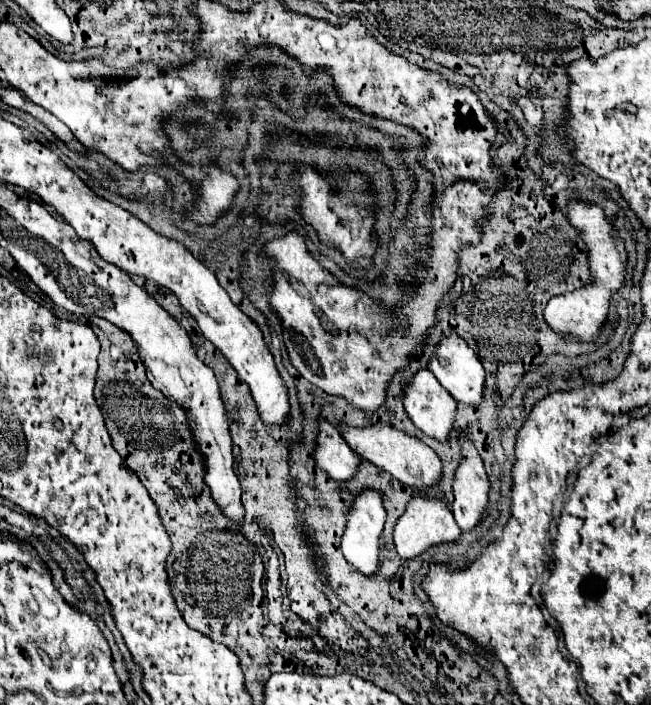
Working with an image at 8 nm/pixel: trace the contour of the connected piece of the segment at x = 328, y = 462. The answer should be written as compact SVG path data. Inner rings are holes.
M322 422L320 430L322 432L318 436L318 450L316 450L318 466L338 482L352 480L362 466L360 454L342 438L342 434L338 434L334 426Z

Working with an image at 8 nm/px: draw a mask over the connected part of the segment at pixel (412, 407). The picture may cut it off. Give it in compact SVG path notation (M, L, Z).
M420 370L406 388L404 408L412 422L434 440L448 444L456 418L454 398L438 384L430 370Z

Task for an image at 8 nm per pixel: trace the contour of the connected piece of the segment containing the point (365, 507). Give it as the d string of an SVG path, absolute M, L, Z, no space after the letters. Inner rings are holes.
M364 490L356 502L354 502L354 508L350 510L348 514L348 526L344 530L344 536L342 536L342 552L344 552L344 558L358 570L362 572L364 576L372 578L380 572L380 536L382 536L382 530L384 530L384 522L386 522L386 512L382 508L382 500L380 500L380 494L378 492L372 492L372 490Z

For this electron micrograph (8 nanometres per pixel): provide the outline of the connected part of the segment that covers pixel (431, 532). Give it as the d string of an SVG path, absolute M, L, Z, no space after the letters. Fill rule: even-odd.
M412 498L412 502L408 504L404 516L400 516L396 528L394 528L394 544L396 544L396 552L404 558L404 560L412 560L416 556L420 556L422 552L436 548L440 544L454 544L460 540L460 528L454 522L454 516L450 512L450 508L446 508L444 502L440 500L432 500L432 498Z

